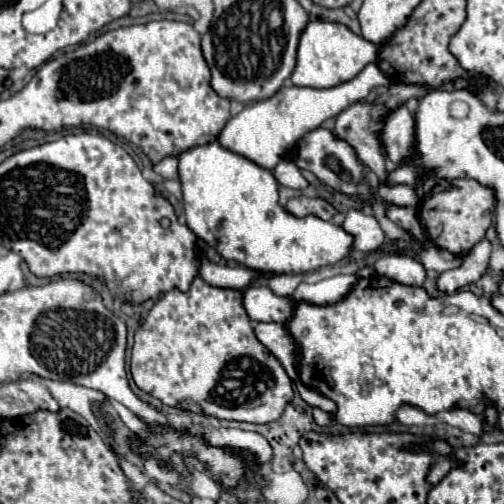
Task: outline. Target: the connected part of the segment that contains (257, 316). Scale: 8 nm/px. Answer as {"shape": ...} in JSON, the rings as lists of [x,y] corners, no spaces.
{"shape":[[[249,287],[243,291],[243,307],[251,321],[287,323],[293,315],[293,299],[277,297],[269,287]]]}

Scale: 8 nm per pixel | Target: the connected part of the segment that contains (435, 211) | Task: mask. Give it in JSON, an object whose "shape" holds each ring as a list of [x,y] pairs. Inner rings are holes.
{"shape":[[[455,179],[449,181],[449,189],[431,193],[427,199],[423,199],[417,205],[417,215],[421,225],[425,227],[429,239],[453,255],[465,255],[471,247],[475,247],[483,237],[485,231],[489,229],[495,213],[495,197],[493,189],[479,185],[475,179]],[[437,229],[441,233],[437,235]]]}

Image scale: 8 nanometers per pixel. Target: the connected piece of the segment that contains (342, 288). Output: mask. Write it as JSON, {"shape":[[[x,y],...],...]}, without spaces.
{"shape":[[[337,275],[337,277],[329,277],[323,279],[319,283],[299,283],[299,287],[293,293],[295,301],[307,301],[313,305],[329,305],[329,303],[337,303],[339,299],[343,299],[349,289],[353,287],[353,283],[357,281],[355,275]]]}

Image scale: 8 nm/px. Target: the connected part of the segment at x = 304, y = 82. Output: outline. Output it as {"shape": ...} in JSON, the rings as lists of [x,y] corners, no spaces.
{"shape":[[[313,19],[301,33],[297,49],[297,67],[291,75],[291,81],[297,87],[313,87],[313,89],[329,89],[341,85],[343,81],[351,81],[351,77],[363,71],[365,65],[373,63],[377,59],[377,51],[379,45],[373,45],[363,37],[351,33],[345,25]]]}

